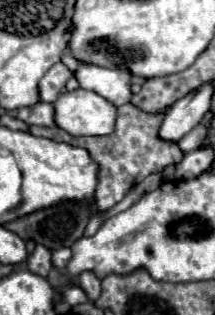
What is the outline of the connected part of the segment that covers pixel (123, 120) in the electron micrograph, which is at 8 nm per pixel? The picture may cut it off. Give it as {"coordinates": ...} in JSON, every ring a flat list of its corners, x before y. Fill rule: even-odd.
{"coordinates":[[127,103,119,107,119,117,117,117,117,127,111,135,105,137,73,137,67,131,59,127,29,127,31,135,41,135,53,141,63,141,73,147,83,147,89,151,91,159,99,165,99,183,95,189,95,205,103,213,117,205,125,193,135,185,141,183,147,175,161,171,163,167,171,163,179,163,183,159,183,153,179,151,177,143,165,143,159,139,157,131,163,121,163,115,153,115,137,109,135,105]]}

